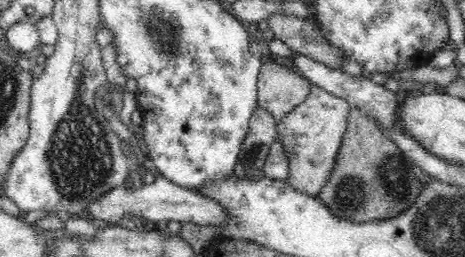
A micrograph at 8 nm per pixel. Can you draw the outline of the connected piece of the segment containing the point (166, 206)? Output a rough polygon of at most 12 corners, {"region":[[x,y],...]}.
{"region":[[160,174],[137,189],[113,188],[85,208],[116,224],[137,214],[220,227],[228,211]]}

